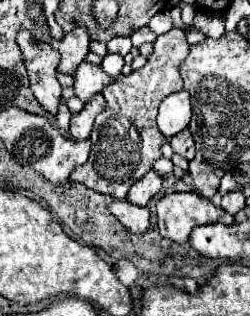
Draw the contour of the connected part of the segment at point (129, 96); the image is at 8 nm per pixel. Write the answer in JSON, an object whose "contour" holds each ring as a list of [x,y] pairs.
{"contour":[[[172,28],[162,34],[154,42],[154,52],[148,58],[146,66],[134,70],[128,76],[114,78],[108,88],[104,88],[102,96],[106,98],[106,108],[96,116],[90,142],[90,158],[72,170],[70,180],[80,182],[100,194],[110,194],[116,200],[124,200],[130,186],[140,180],[152,164],[162,156],[160,144],[164,142],[162,132],[156,126],[158,104],[172,92],[182,90],[182,78],[178,74],[178,66],[188,56],[186,34],[180,28]]]}

